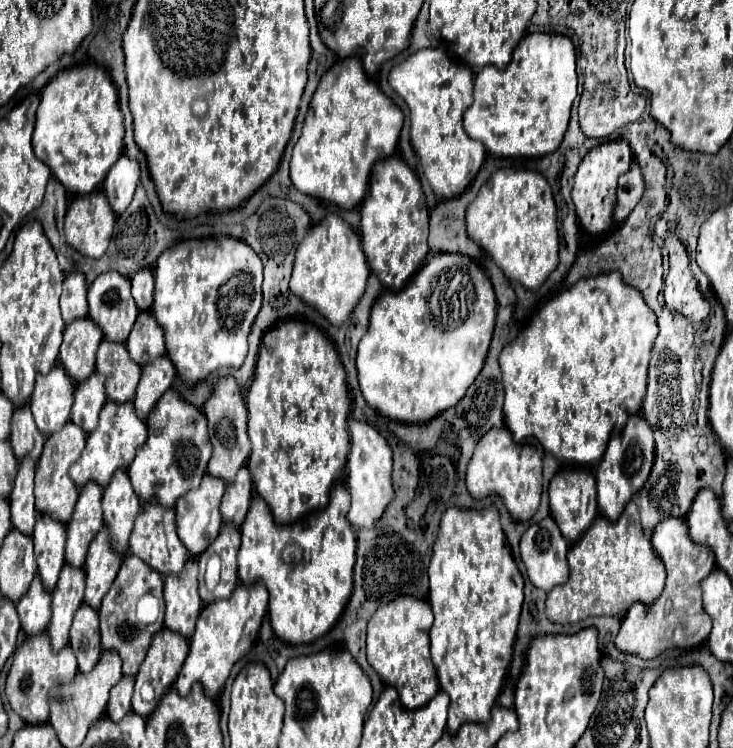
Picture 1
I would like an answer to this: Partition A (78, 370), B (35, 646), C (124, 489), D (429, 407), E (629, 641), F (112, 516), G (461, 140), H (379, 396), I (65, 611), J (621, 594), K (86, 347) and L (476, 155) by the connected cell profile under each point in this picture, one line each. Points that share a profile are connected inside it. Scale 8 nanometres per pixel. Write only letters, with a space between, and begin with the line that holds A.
A K
B
C F
D H
E
G L
I
J

